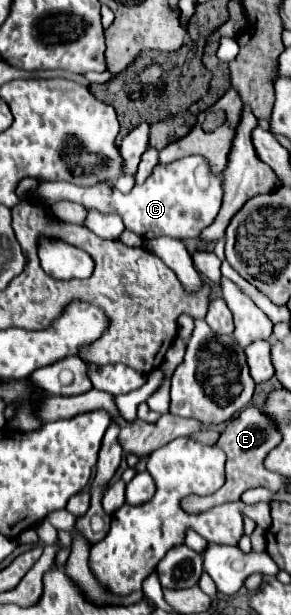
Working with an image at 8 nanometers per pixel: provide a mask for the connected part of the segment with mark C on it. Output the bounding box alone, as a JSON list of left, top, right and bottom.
[34,155,222,239]

